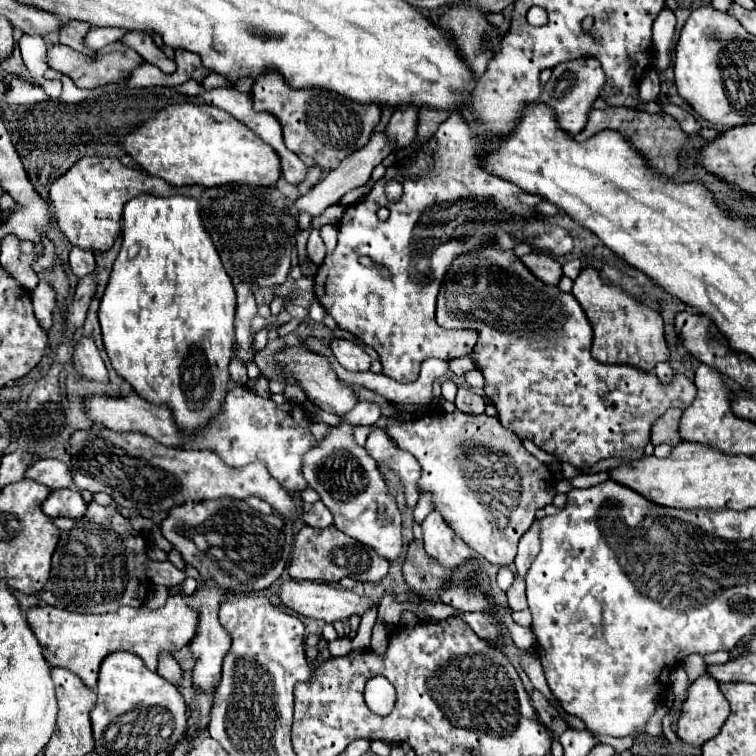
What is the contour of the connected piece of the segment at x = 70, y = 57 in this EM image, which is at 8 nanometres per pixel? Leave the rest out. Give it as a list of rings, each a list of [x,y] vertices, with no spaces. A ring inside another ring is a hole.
[[[111,43],[107,47],[103,47],[101,51],[97,51],[97,57],[87,57],[67,45],[51,45],[47,55],[45,55],[45,63],[61,73],[61,75],[67,75],[73,79],[73,83],[81,89],[93,89],[93,87],[101,87],[101,85],[107,85],[107,83],[113,83],[113,81],[119,81],[121,77],[129,75],[135,67],[139,67],[143,63],[143,59],[129,47],[125,47],[123,43]]]

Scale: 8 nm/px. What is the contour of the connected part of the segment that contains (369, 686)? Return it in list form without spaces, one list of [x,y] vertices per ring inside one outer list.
[[[374,677],[366,683],[364,700],[373,713],[386,716],[394,708],[396,691],[385,677]]]

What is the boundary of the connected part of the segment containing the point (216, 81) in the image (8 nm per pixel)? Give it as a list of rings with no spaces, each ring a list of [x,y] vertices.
[[[211,73],[205,81],[203,81],[205,89],[217,89],[217,87],[231,87],[231,81],[227,81],[223,75],[219,73]]]

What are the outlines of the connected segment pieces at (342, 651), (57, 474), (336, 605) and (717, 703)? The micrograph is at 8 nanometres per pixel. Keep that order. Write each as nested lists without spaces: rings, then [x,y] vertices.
[[[343,637],[343,639],[335,639],[329,643],[329,651],[333,657],[341,657],[341,655],[347,655],[351,651],[351,639],[349,637]]]
[[[39,459],[33,465],[29,465],[27,479],[33,479],[49,489],[63,489],[73,487],[73,479],[69,473],[69,467],[59,459]]]
[[[283,581],[279,587],[279,599],[281,603],[291,609],[293,613],[301,615],[301,617],[309,617],[309,619],[317,619],[317,621],[325,621],[325,623],[333,623],[333,621],[345,621],[349,619],[353,613],[363,615],[377,599],[373,597],[363,597],[357,595],[353,591],[345,591],[345,589],[337,589],[333,585],[325,585],[319,581]]]
[[[703,673],[689,687],[689,697],[677,719],[677,735],[685,743],[701,747],[719,733],[727,717],[729,701],[719,691],[717,681],[711,681],[711,677]]]

